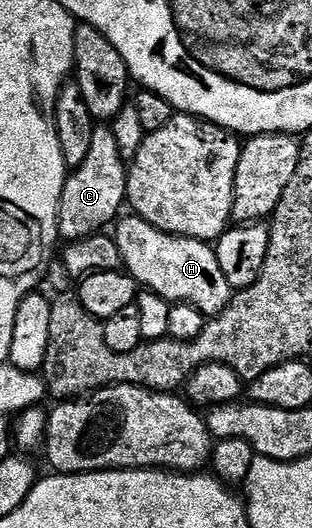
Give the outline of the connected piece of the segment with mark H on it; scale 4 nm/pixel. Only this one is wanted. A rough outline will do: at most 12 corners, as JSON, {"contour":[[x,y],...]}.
{"contour":[[118,220],[126,274],[204,317],[233,289],[211,243]]}

